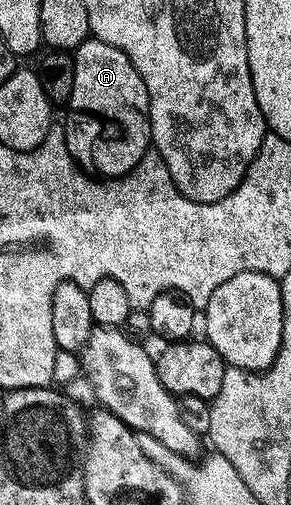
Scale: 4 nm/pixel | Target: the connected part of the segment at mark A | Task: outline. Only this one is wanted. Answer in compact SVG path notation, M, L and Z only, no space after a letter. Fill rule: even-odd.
M84 42L75 50L74 57L76 67L70 109L76 113L76 118L66 125L72 156L85 171L101 179L124 178L152 146L150 96L146 84L132 61L105 42Z

